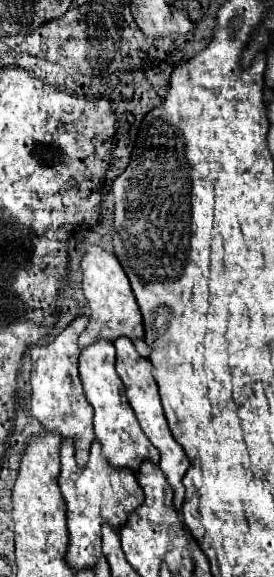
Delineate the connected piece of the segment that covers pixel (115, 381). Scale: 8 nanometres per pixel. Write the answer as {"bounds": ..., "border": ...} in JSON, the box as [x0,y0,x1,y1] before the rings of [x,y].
{"bounds":[79,337,159,471],"border":[[[99,337],[95,343],[81,349],[79,377],[85,389],[85,397],[95,409],[95,417],[93,417],[95,437],[103,445],[103,453],[107,461],[111,461],[111,465],[115,467],[129,467],[133,471],[139,469],[143,459],[153,459],[153,463],[157,463],[159,449],[149,441],[149,437],[139,427],[139,421],[135,419],[135,413],[125,395],[123,381],[115,371],[115,347],[109,339]]]}

